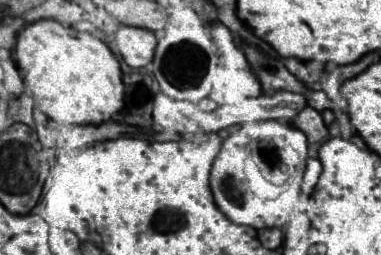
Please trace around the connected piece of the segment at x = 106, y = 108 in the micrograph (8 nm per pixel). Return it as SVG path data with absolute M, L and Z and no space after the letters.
M52 19L32 23L18 35L16 59L26 71L26 87L36 107L56 123L100 125L126 111L120 63L106 43L90 33L80 33Z

